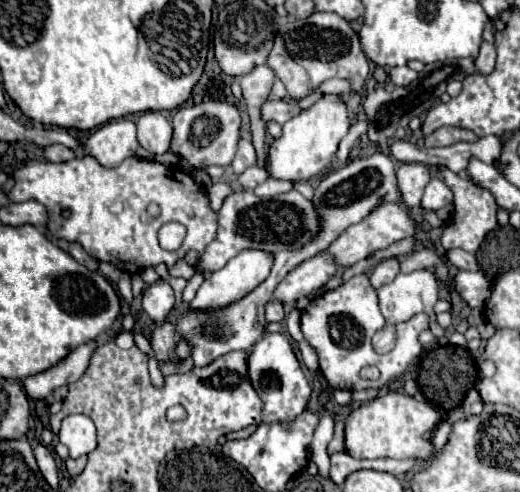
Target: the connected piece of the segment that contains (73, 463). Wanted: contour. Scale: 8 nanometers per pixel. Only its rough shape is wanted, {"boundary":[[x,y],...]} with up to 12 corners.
{"boundary":[[86,456],[76,460],[68,458],[66,470],[70,476],[78,476],[86,466]]}

